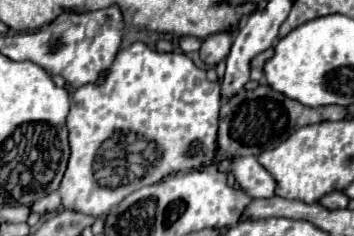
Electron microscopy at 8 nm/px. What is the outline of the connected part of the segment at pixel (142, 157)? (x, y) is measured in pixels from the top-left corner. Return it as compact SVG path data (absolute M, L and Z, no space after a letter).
M134 43L130 49L122 49L112 63L110 75L102 85L84 85L72 93L70 113L66 117L66 125L70 131L70 159L58 187L64 209L78 211L90 217L100 217L116 207L126 195L146 185L154 185L166 175L186 173L190 169L198 169L200 165L216 165L220 173L232 173L240 189L246 191L252 199L272 197L272 175L258 163L256 157L226 157L214 163L218 155L216 135L220 105L220 83L208 81L206 71L196 67L194 61L188 59L184 53L158 53L144 43Z

